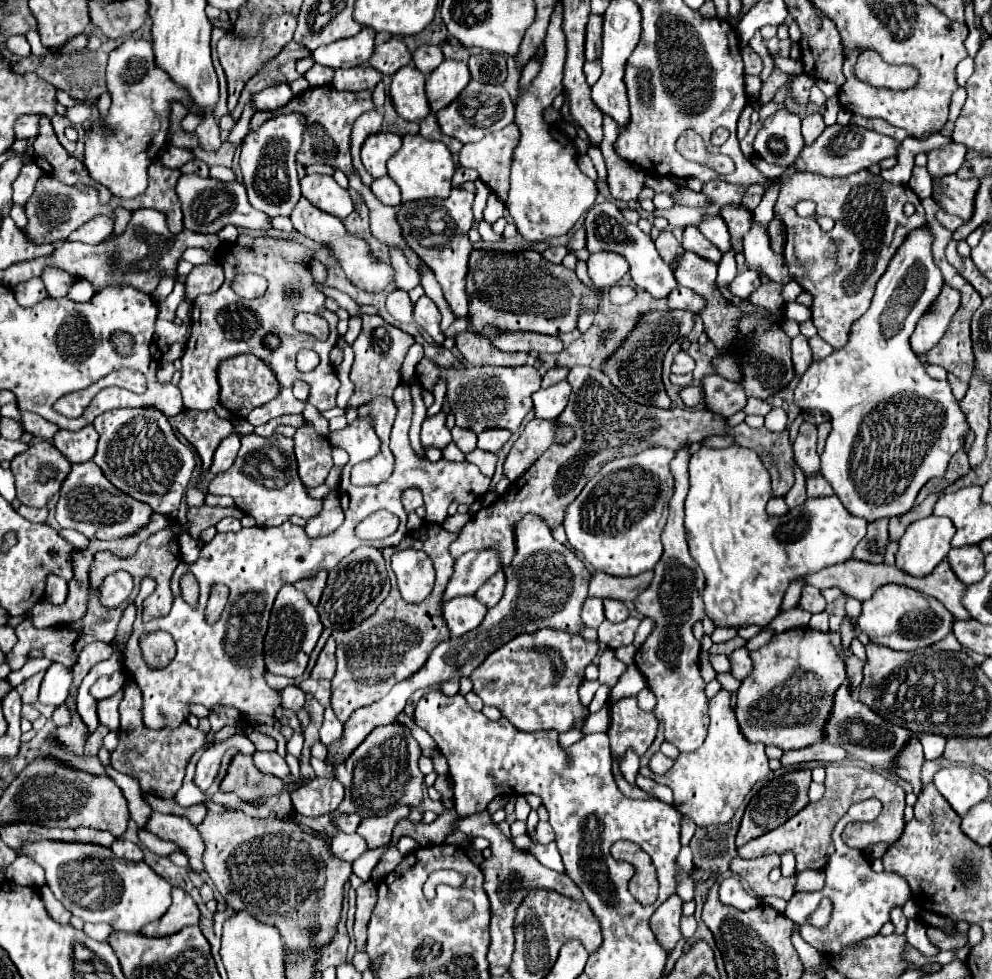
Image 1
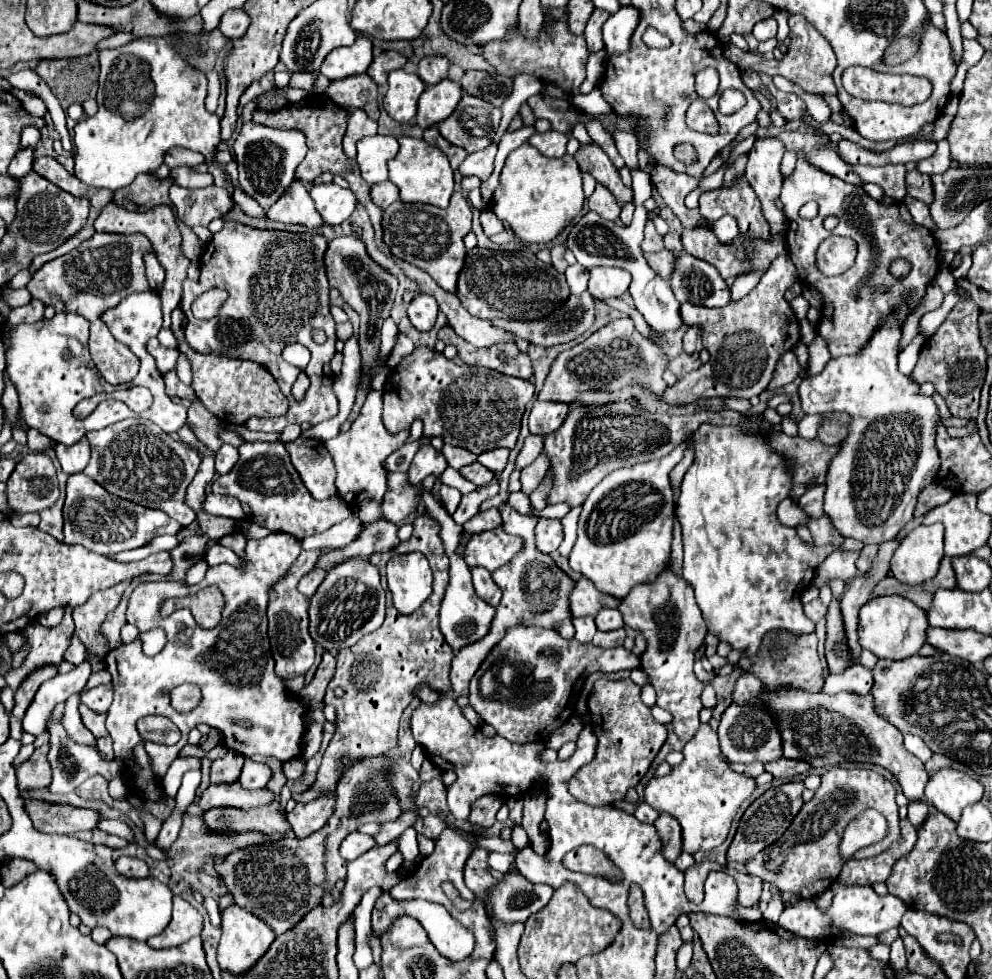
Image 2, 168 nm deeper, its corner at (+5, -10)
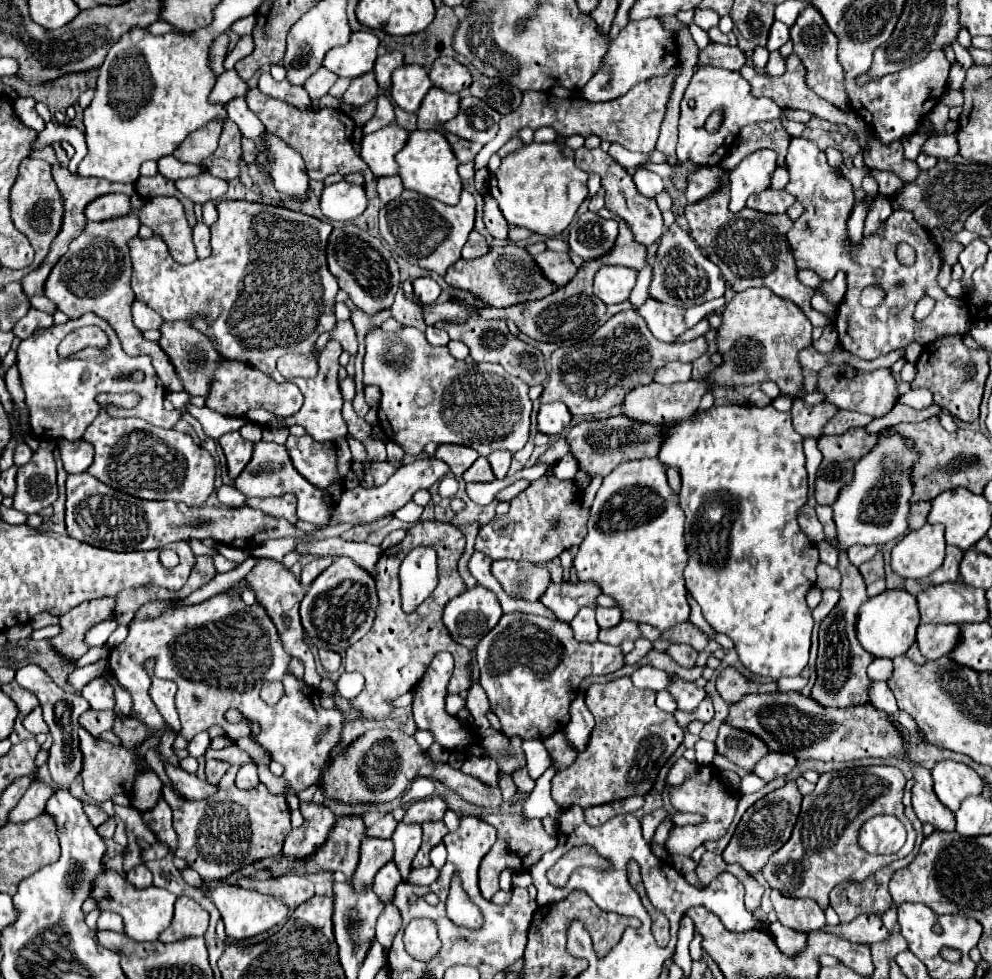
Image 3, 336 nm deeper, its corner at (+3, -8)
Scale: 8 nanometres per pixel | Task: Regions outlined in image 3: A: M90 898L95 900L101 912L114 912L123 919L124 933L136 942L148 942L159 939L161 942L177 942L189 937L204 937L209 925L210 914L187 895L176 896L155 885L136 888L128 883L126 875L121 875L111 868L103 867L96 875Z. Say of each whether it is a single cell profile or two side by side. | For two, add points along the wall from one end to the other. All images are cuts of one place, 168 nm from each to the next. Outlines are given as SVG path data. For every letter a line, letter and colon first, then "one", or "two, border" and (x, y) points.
A: two, border (177, 896), (174, 901), (170, 924), (158, 936), (159, 938)

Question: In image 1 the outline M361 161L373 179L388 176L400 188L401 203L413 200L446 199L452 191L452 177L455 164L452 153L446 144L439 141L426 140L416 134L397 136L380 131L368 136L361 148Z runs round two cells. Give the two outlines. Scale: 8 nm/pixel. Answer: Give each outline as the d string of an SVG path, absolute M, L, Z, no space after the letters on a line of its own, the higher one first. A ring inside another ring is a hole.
M380 131L368 136L361 150L361 161L373 179L387 175L387 162L402 147L403 137Z
M420 133L403 136L402 147L387 162L387 176L400 188L401 203L433 198L446 199L450 196L455 171L452 155L446 144L426 140Z

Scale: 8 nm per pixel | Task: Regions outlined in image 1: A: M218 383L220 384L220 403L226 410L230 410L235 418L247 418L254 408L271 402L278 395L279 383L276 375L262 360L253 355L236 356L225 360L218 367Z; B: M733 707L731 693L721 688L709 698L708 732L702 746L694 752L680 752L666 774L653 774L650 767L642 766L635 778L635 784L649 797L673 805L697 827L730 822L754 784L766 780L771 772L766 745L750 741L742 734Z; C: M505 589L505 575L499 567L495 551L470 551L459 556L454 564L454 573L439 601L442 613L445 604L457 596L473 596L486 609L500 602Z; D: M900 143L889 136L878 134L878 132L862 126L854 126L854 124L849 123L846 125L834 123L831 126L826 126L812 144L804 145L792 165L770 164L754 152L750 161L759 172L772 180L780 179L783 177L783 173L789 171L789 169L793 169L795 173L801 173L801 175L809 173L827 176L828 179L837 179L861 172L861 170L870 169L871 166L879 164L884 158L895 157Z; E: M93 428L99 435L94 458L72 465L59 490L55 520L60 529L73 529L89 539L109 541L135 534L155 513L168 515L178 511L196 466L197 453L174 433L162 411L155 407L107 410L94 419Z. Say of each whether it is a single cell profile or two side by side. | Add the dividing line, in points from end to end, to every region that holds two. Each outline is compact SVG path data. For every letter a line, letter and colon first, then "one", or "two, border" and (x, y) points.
A: one
B: two, border (638, 775), (647, 776), (667, 785), (672, 792), (673, 804)
C: two, border (501, 569), (498, 569), (475, 592), (475, 595)
D: one
E: two, border (92, 460), (114, 486), (145, 503), (154, 513)

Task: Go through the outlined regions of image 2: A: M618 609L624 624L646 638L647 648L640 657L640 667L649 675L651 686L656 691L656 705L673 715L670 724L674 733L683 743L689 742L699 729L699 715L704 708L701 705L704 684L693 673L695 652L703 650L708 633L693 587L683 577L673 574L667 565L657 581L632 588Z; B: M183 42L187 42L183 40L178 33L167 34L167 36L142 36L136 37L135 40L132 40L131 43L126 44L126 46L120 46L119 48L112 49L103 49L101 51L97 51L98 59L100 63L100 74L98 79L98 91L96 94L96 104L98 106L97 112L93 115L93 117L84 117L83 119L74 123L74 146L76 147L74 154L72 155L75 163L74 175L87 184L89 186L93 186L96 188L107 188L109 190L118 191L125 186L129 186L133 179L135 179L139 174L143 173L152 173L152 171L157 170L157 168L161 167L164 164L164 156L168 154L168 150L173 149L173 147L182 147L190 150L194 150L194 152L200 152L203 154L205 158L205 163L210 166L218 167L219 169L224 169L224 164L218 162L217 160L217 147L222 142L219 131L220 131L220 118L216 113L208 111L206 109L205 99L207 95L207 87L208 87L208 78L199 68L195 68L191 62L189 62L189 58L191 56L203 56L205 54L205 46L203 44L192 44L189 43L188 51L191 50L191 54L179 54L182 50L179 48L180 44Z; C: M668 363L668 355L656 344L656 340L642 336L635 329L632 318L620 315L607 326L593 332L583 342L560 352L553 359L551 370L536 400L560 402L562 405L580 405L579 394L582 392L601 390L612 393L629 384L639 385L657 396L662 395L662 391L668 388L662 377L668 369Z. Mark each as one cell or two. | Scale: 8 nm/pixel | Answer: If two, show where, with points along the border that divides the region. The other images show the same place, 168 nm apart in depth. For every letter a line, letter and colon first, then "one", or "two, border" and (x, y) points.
A: one
B: one
C: one

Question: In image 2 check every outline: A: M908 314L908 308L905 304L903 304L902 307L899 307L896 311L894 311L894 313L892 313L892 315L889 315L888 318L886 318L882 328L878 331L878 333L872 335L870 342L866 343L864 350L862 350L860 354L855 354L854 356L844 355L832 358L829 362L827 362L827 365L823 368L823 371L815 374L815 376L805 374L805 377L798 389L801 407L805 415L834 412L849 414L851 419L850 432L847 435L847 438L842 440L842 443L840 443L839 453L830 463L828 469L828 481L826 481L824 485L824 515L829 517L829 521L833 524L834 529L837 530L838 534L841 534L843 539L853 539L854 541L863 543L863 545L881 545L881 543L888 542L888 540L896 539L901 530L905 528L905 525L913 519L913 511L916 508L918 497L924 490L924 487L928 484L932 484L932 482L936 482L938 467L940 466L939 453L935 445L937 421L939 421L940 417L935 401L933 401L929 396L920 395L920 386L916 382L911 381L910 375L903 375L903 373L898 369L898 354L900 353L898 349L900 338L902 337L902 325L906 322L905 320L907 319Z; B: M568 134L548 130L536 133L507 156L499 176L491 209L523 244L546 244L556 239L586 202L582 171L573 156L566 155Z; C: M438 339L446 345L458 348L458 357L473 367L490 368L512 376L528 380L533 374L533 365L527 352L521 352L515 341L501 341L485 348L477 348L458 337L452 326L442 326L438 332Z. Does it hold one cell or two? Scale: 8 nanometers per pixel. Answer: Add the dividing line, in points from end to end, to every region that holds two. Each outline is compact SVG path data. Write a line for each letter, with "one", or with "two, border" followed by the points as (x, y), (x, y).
A: one
B: two, border (527, 143), (533, 145), (544, 155), (553, 157), (566, 155)
C: one

